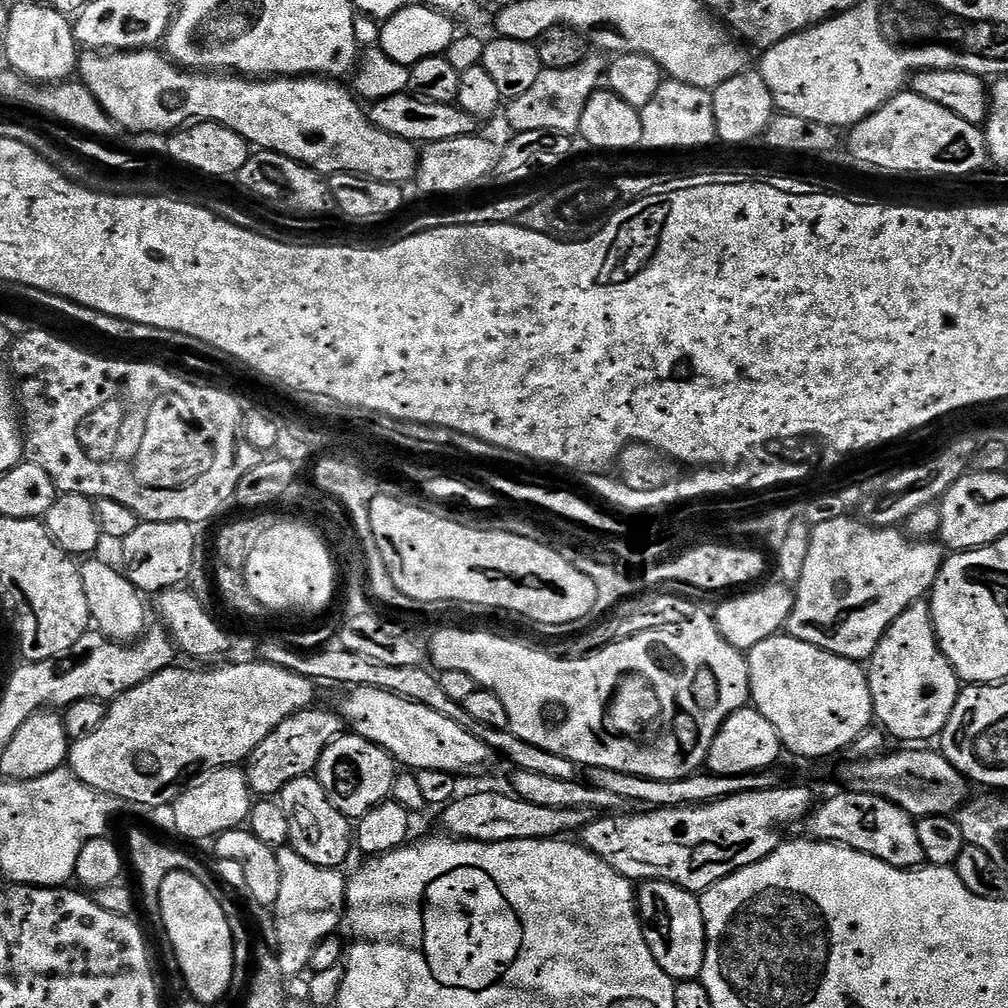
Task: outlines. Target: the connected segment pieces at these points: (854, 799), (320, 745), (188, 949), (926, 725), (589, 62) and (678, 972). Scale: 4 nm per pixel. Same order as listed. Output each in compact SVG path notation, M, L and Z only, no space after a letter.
M840 790L837 793L837 796L830 797L821 808L820 805L813 807L807 817L807 835L811 839L819 840L821 844L840 844L844 848L853 848L862 854L870 854L895 868L925 867L926 857L917 821L909 812L902 810L902 806L886 798L878 798L874 794L858 794L847 790Z
M319 706L303 708L301 712L295 712L293 716L286 718L282 726L274 726L274 730L266 734L263 742L258 742L246 761L248 788L253 797L279 797L280 791L294 782L294 778L313 775L320 765L322 754L345 732L346 725L339 715Z
M173 870L168 873L167 878L162 882L160 887L160 911L158 913L158 919L164 923L164 932L168 935L168 940L172 943L172 952L176 955L176 964L180 967L180 972L184 975L184 984L188 987L187 995L193 1000L197 1000L201 1006L208 1006L208 1004L216 1004L228 991L232 988L232 979L238 976L236 971L236 947L232 941L232 935L230 934L230 920L226 918L226 914L222 910L222 906L216 899L210 895L210 890L206 890L206 886L202 886L200 876L193 874L188 870Z
M927 603L912 604L894 618L872 659L867 661L866 671L872 715L889 737L912 740L908 742L935 741L939 737L954 710L954 702L960 697L962 681L956 677L946 654L942 654L932 625L932 609Z
M600 54L592 55L589 55L578 66L570 66L566 70L545 68L542 74L538 74L534 86L530 86L530 90L526 90L526 94L521 94L518 98L507 101L506 112L508 108L508 124L512 127L511 131L513 133L579 133L582 110L586 110L586 102L590 102L590 98L601 87L602 77L606 72L605 57Z
M645 880L636 893L636 906L640 910L640 926L644 931L646 946L650 946L650 954L654 954L658 966L662 966L662 970L666 970L674 981L699 980L702 962L706 958L706 922L702 922L699 895L665 880Z

